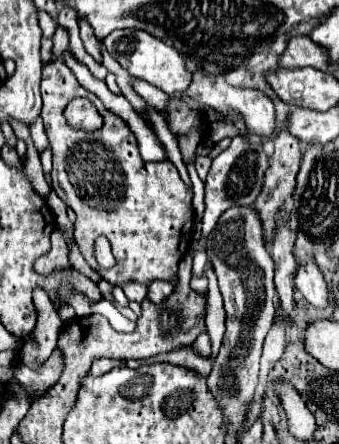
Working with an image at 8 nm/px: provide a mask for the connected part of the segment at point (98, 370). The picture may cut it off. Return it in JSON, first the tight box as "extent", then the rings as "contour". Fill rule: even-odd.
{"extent":[91,358,121,376],"contour":[[[99,358],[99,360],[95,360],[93,362],[93,366],[91,366],[91,376],[103,376],[103,374],[107,374],[109,370],[113,370],[115,366],[121,366],[121,362],[119,360],[107,360],[107,358]]]}

